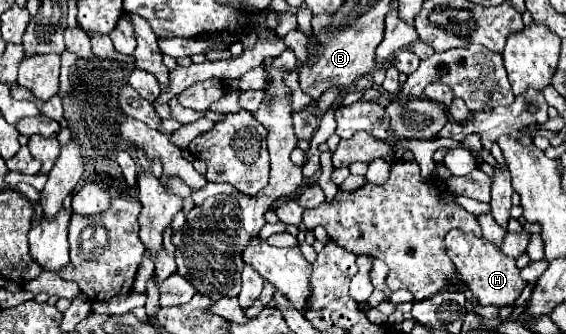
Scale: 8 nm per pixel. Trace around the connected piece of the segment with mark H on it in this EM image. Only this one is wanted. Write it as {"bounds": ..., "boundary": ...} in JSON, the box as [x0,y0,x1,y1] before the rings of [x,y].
{"bounds":[446,230,526,308],"boundary":[[[450,230],[446,234],[446,252],[456,266],[460,282],[464,282],[470,288],[470,292],[482,306],[494,304],[502,308],[506,304],[514,304],[526,288],[526,282],[520,278],[520,270],[516,268],[516,260],[502,254],[502,250],[496,244],[488,242],[482,236],[466,234],[462,230]]]}

